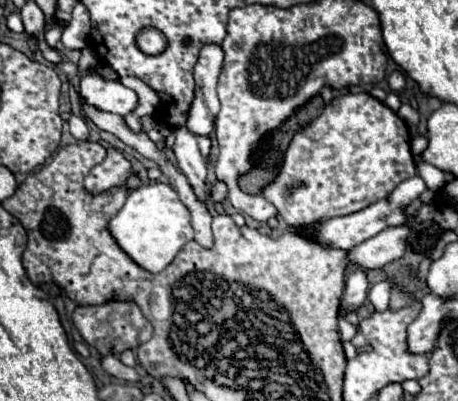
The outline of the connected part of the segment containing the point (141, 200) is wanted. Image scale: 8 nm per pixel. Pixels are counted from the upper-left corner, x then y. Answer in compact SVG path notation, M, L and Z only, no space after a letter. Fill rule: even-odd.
M150 182L136 188L122 210L108 224L110 234L116 238L120 248L142 268L156 274L162 272L182 250L186 242L194 238L190 224L190 210L180 202L178 192L170 184Z

